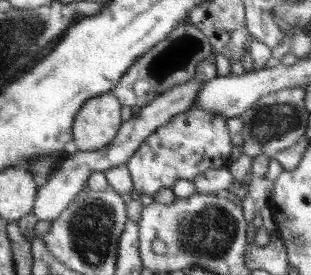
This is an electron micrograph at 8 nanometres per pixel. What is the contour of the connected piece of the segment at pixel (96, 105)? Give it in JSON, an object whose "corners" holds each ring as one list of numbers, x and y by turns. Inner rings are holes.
{"corners":[[112,92,86,100,72,124,72,140,77,151,94,151,108,145,123,121,121,107]]}

